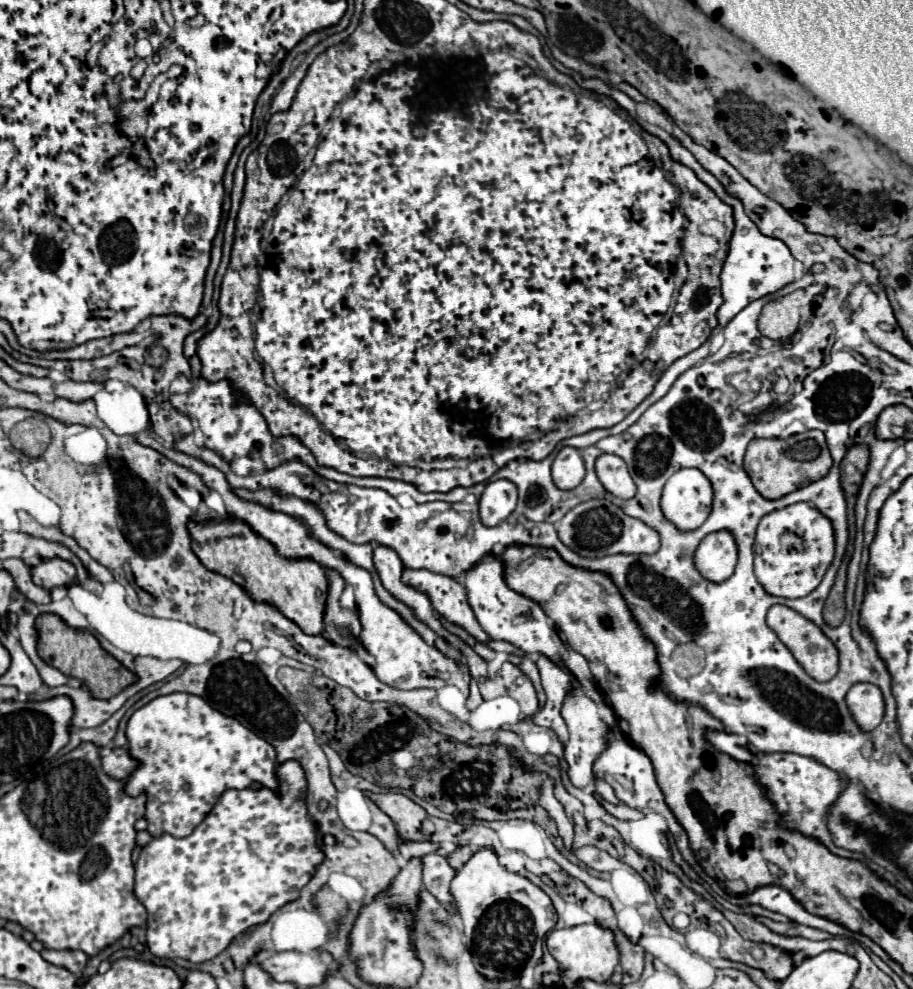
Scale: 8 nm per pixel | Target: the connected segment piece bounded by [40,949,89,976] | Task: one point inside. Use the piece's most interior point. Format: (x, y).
(75, 961)

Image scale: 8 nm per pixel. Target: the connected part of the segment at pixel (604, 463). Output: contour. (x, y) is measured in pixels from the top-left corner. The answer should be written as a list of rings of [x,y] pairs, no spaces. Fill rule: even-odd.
[[[600,455],[596,459],[596,475],[608,493],[620,499],[632,499],[636,495],[636,485],[626,469],[626,463],[618,455]]]

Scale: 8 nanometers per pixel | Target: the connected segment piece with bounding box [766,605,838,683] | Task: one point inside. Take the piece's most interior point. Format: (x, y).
(811, 648)

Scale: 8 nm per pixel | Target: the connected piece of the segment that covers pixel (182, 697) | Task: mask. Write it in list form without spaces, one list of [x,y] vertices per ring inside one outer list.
[[[172,693],[166,697],[156,697],[148,705],[134,711],[126,727],[126,737],[128,737],[128,753],[132,755],[132,759],[138,761],[138,767],[126,779],[124,791],[130,797],[138,797],[140,793],[148,797],[146,821],[152,837],[190,835],[206,819],[208,811],[212,811],[220,795],[228,789],[246,789],[252,783],[260,783],[270,789],[278,787],[274,779],[276,767],[274,747],[266,739],[258,737],[248,727],[244,727],[238,719],[220,715],[220,711],[212,709],[198,695]]]

